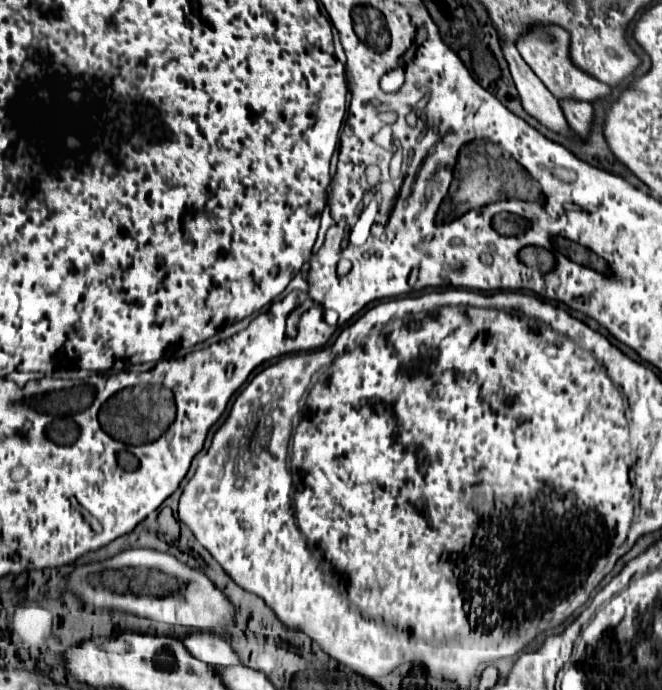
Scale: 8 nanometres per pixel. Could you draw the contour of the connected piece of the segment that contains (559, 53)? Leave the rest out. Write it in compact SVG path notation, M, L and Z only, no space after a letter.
M535 26L531 28L517 44L519 54L531 66L531 70L539 76L539 80L549 88L549 92L559 100L579 100L579 102L595 102L603 100L611 94L607 84L599 84L589 74L577 70L577 66L569 60L569 34L561 26Z

